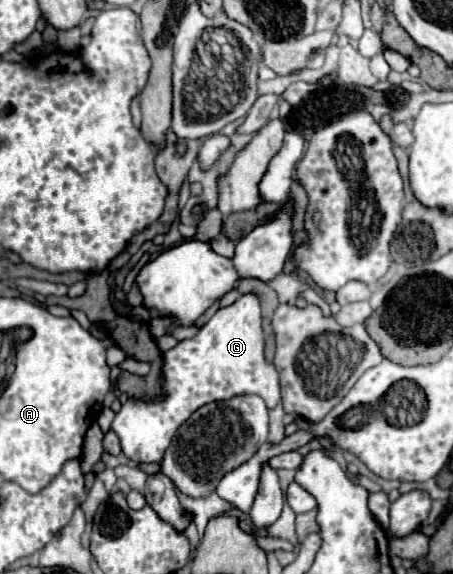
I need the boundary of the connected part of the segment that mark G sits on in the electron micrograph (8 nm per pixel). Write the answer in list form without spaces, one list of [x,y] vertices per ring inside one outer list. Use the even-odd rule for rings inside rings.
[[[241,294],[231,306],[219,308],[211,320],[199,328],[199,332],[193,338],[181,340],[177,346],[165,352],[165,366],[163,366],[163,390],[165,398],[161,402],[137,402],[127,400],[121,410],[115,414],[115,420],[111,424],[111,430],[117,434],[121,452],[133,462],[155,462],[161,464],[165,450],[169,448],[177,428],[201,406],[217,400],[229,400],[233,396],[241,394],[257,394],[265,400],[267,408],[273,410],[279,400],[279,374],[273,364],[265,362],[263,356],[265,338],[261,328],[261,310],[259,310],[259,298],[257,294]]]

